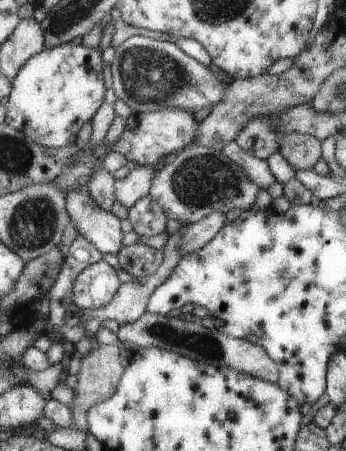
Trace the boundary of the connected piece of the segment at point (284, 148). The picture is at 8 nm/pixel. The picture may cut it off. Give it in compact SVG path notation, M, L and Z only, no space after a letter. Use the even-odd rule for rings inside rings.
M294 132L280 136L281 154L297 170L312 170L313 165L320 159L322 142L310 134Z

